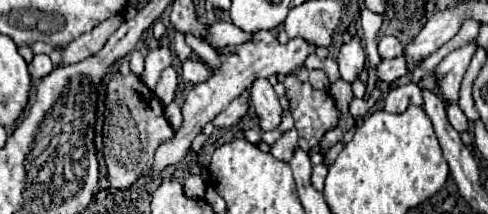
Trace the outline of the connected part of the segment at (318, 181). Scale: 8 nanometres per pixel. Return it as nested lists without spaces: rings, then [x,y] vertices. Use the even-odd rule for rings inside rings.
[[[319,164],[319,166],[315,166],[313,168],[313,172],[311,172],[311,186],[315,188],[315,190],[323,190],[323,182],[325,182],[325,176],[327,176],[327,166],[325,164]]]

